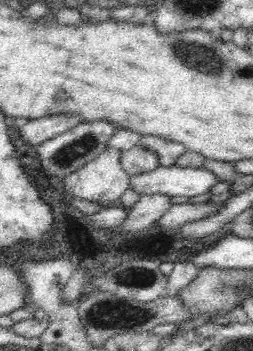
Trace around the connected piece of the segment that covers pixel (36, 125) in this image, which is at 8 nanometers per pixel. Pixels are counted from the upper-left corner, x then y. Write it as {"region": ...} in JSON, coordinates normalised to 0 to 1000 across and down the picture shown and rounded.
{"region":[[[312,325],[190,328],[107,345],[75,373],[99,407],[142,416],[300,362],[312,350],[324,350]]]}

